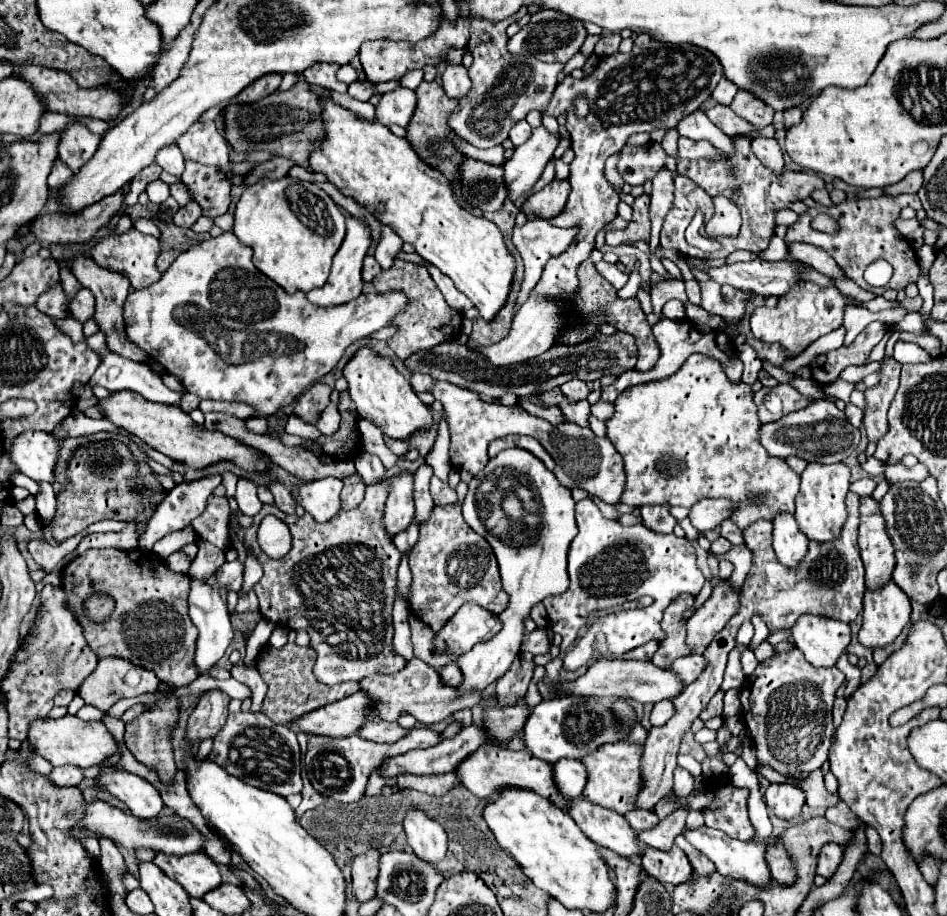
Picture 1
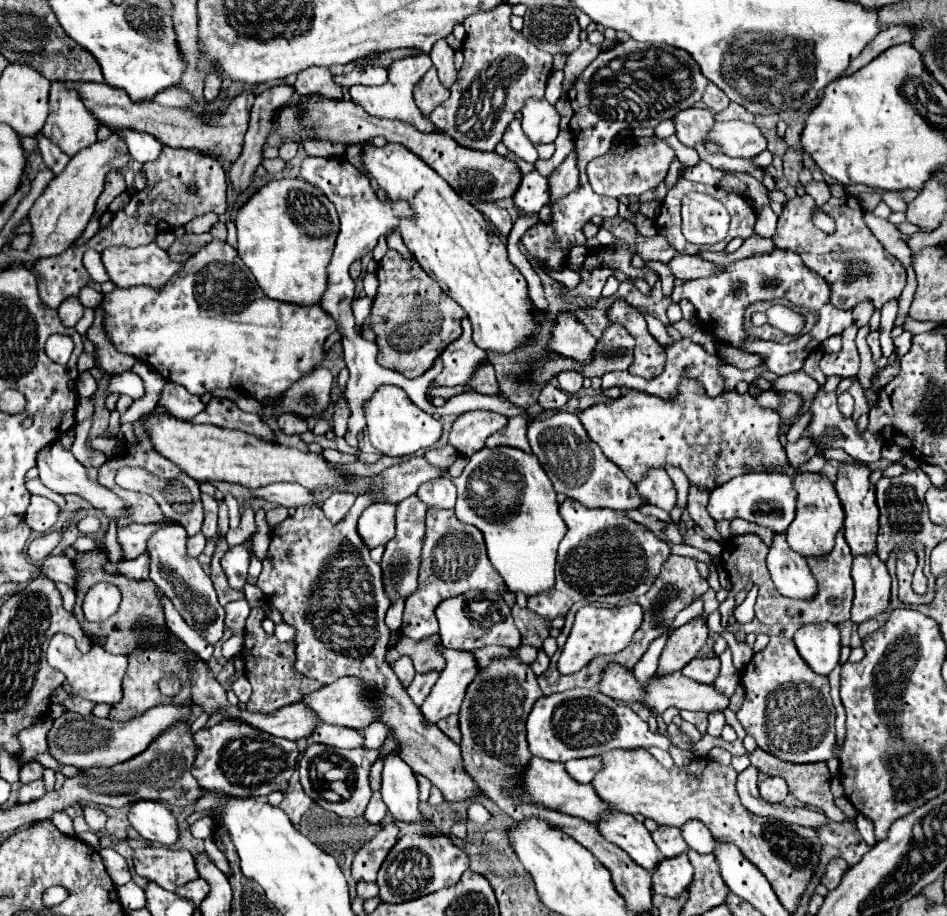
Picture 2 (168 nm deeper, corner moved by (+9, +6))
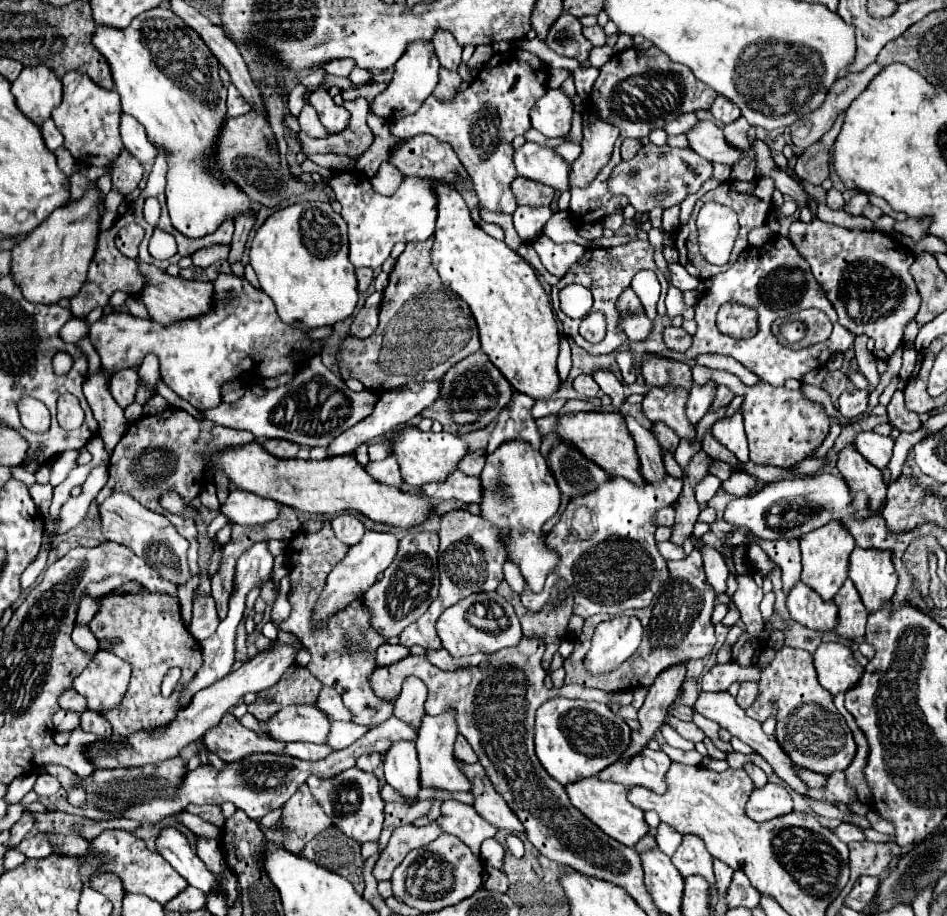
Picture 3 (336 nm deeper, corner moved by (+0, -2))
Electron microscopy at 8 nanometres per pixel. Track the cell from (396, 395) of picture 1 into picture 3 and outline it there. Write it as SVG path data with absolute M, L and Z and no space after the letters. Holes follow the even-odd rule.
M405 427L399 431L391 441L391 451L397 455L401 475L405 483L411 487L423 487L425 483L441 483L441 479L447 479L461 459L469 453L469 445L459 437L451 433L433 433L433 431L419 431L417 427Z

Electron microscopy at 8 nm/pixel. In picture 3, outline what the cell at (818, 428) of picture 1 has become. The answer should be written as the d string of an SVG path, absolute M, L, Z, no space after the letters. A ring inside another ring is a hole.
M865 431L865 433L857 435L853 445L877 469L885 469L891 461L891 453L893 453L893 439L891 437L883 437L873 431Z

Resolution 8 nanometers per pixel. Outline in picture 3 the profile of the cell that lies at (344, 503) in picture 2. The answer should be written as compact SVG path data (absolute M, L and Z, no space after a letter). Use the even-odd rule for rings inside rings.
M347 513L337 515L337 517L331 521L331 527L333 527L335 537L337 537L339 541L343 541L345 545L349 545L349 547L357 545L357 543L361 541L363 533L365 533L363 523L361 523L357 517L347 515Z

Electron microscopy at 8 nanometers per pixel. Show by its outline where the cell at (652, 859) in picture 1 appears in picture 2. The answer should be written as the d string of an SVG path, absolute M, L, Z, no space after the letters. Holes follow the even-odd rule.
M676 855L676 859L662 859L660 867L652 871L652 889L654 893L678 897L692 881L692 865L686 855Z

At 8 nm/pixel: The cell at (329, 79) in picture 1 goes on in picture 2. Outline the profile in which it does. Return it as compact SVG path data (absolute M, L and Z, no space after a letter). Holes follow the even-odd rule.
M308 67L300 71L294 87L302 97L318 93L330 99L342 99L342 87L334 81L328 67Z

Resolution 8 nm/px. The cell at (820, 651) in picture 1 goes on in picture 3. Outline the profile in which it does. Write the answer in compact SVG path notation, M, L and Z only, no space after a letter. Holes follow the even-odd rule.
M821 643L813 653L813 663L817 669L819 683L831 695L853 689L865 671L855 661L851 649L841 643Z

